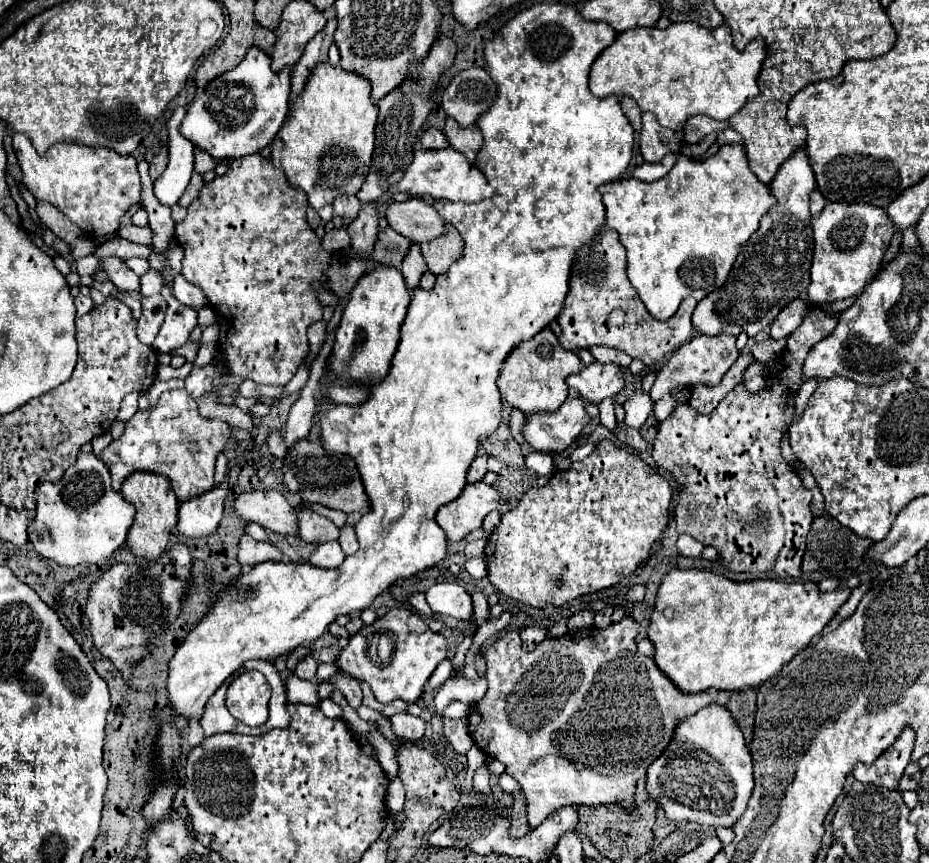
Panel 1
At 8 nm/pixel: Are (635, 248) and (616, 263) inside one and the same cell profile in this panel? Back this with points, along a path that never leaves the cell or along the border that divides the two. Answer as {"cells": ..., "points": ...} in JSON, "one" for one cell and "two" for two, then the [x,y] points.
{"cells":"two","points":[[605,225],[618,233],[620,242],[625,248],[628,278],[634,285],[635,291],[638,291],[647,309]]}

